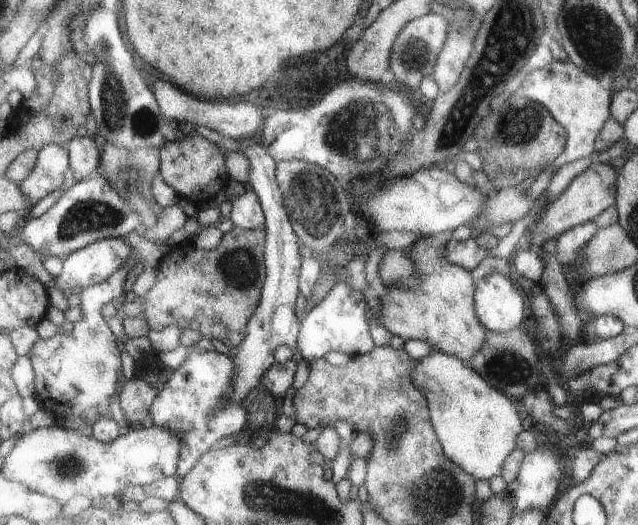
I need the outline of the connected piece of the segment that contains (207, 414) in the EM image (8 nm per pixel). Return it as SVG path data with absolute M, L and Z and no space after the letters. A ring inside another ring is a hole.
M190 352L187 359L174 370L171 380L161 389L151 405L153 424L161 428L173 428L184 436L183 456L179 460L176 475L185 478L213 445L225 436L243 435L246 431L246 414L241 402L231 400L234 365L232 358L222 353Z

